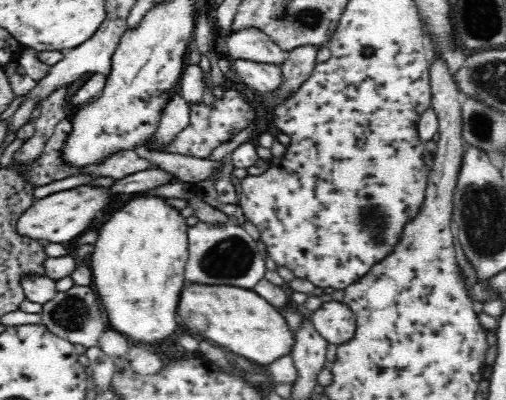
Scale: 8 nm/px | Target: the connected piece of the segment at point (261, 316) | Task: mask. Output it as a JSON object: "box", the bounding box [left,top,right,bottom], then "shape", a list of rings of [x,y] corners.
{"box":[176,279,295,368],"shape":[[[186,279],[179,295],[176,315],[181,327],[203,335],[205,340],[211,339],[219,346],[228,346],[233,353],[260,364],[262,368],[292,353],[295,335],[289,332],[284,314],[253,290],[231,285],[202,285]]]}

